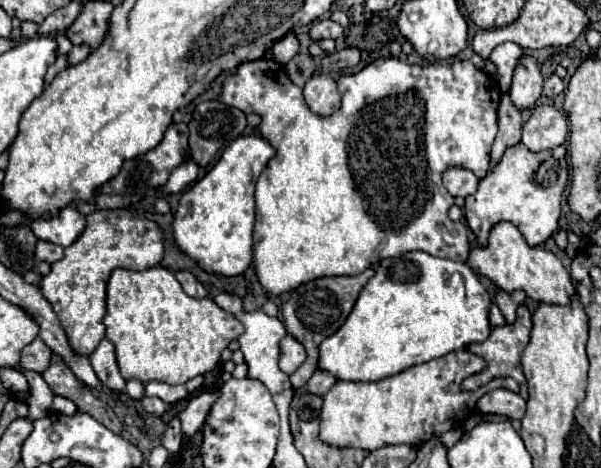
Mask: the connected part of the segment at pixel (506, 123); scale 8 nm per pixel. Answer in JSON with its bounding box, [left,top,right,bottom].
[489,95,523,169]

